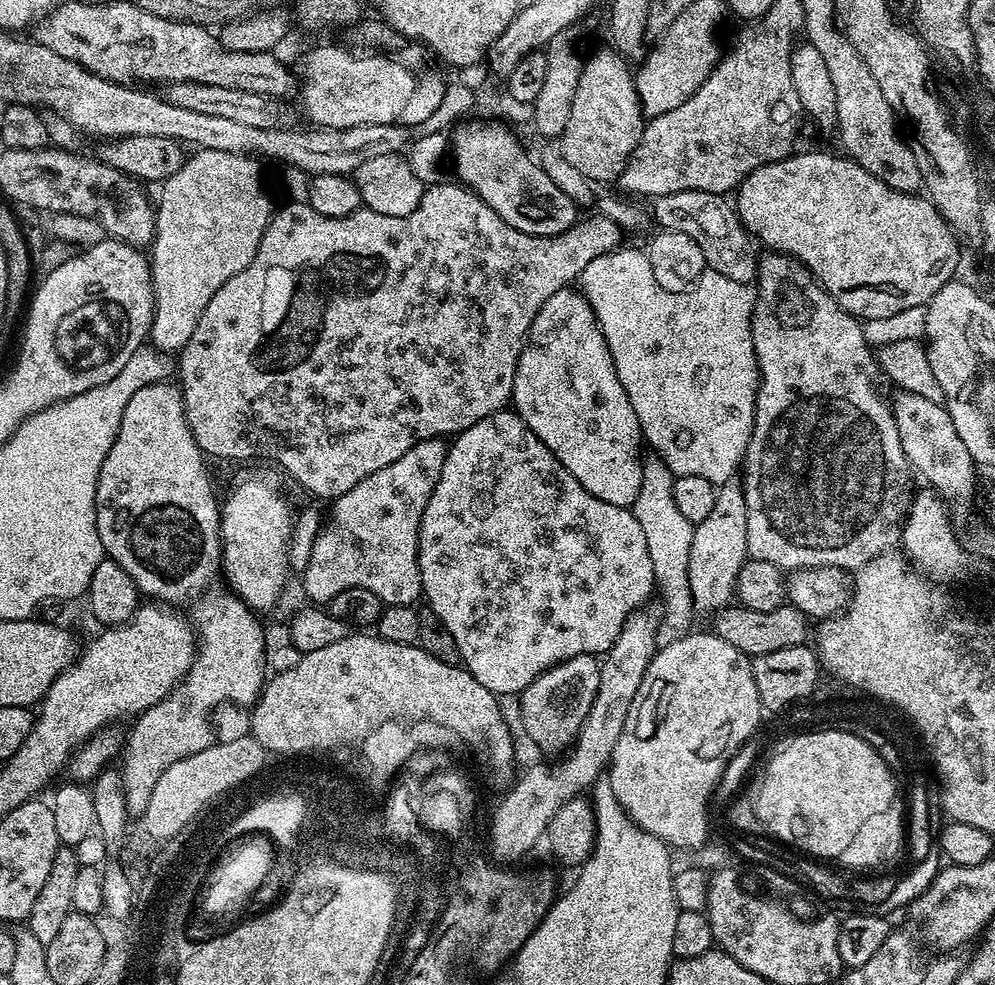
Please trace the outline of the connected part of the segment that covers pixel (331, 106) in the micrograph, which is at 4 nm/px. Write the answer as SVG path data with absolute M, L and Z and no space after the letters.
M324 44L321 48L316 48L304 60L304 76L302 72L302 79L298 84L298 93L300 92L300 104L304 107L304 112L313 120L313 125L319 126L321 129L325 128L348 128L362 125L372 124L399 124L405 128L414 128L416 125L426 120L437 106L440 105L444 96L444 89L446 87L445 80L442 80L441 74L434 68L407 68L404 64L399 64L398 61L392 60L391 55L388 54L364 54L368 56L355 56L352 52L347 52L344 48L335 48L332 44Z

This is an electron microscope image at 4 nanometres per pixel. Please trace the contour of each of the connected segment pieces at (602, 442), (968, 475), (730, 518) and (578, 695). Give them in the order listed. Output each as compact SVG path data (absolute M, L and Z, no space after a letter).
M569 286L558 290L558 294L546 298L542 310L538 310L538 314L528 331L528 339L524 341L522 354L518 358L518 370L514 374L514 390L510 404L516 415L523 418L526 426L530 430L534 430L536 437L550 450L550 454L554 454L554 458L558 458L558 462L562 462L562 466L566 466L566 470L570 470L570 474L574 474L574 478L578 478L578 482L582 482L582 486L586 486L586 490L590 490L590 494L594 498L602 498L602 502L610 502L610 506L632 507L642 487L643 468L646 461L644 456L640 457L642 433L638 414L634 414L634 406L630 406L630 398L626 398L626 390L622 390L622 382L614 370L614 358L606 346L606 338L598 326L594 310L590 306L590 302L584 297L583 292L575 287Z
M897 391L896 400L891 401L892 413L898 426L898 434L902 438L902 448L909 465L917 473L925 476L927 483L945 501L953 500L956 504L964 504L976 492L976 471L978 465L972 459L970 450L958 438L958 430L954 430L954 422L948 409L941 402L930 402L930 398L922 398L918 394Z
M733 478L719 485L714 510L710 510L710 515L702 523L695 525L693 530L693 541L690 544L689 554L689 584L692 590L693 606L700 616L702 614L705 618L711 617L733 603L736 595L736 579L745 560L749 559L747 533L744 486L739 479Z
M575 656L536 676L534 682L519 693L520 724L530 743L537 744L544 752L567 753L575 744L596 701L600 665L601 661L595 656Z

